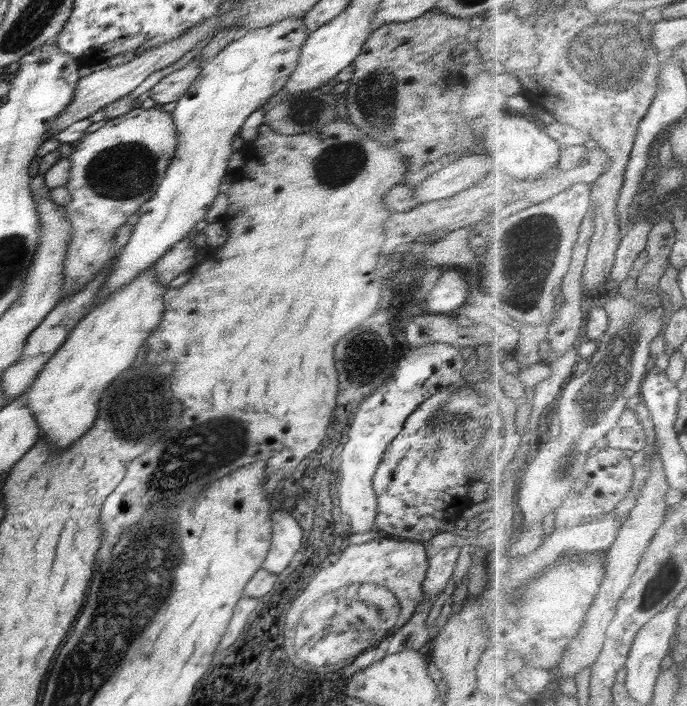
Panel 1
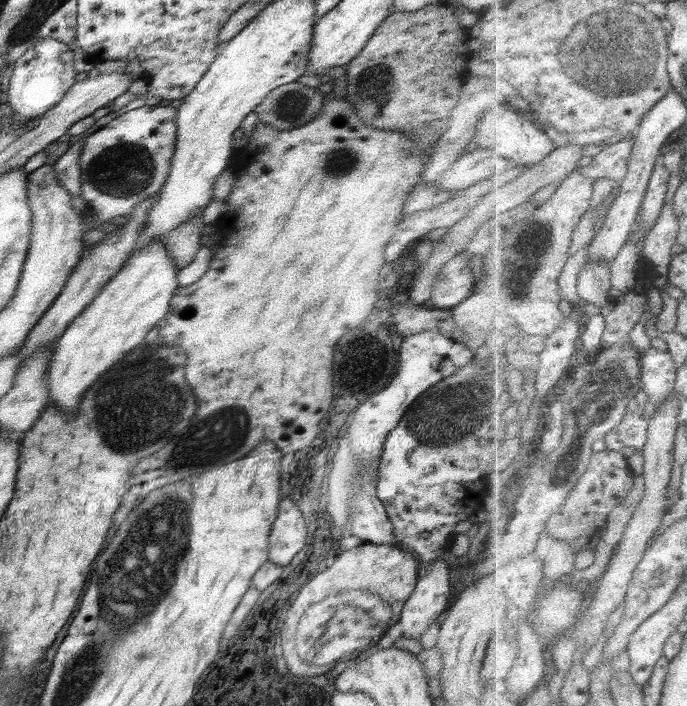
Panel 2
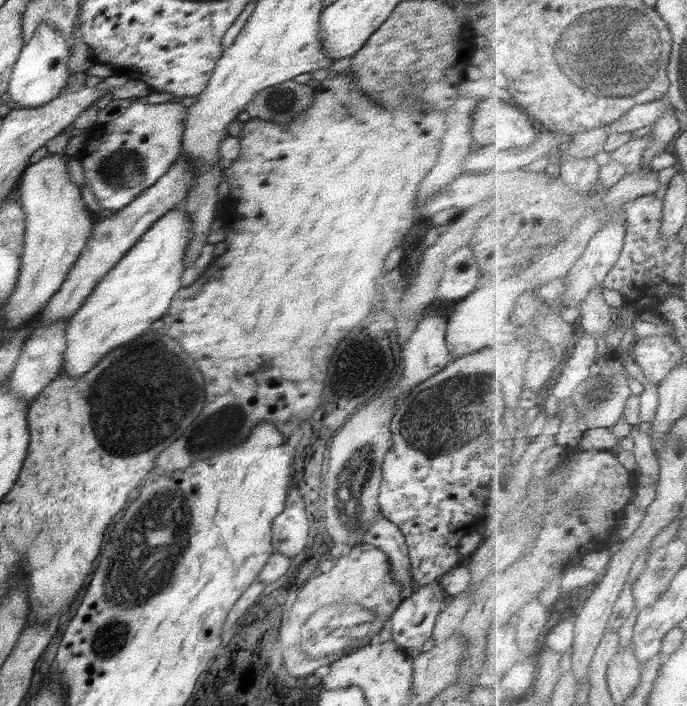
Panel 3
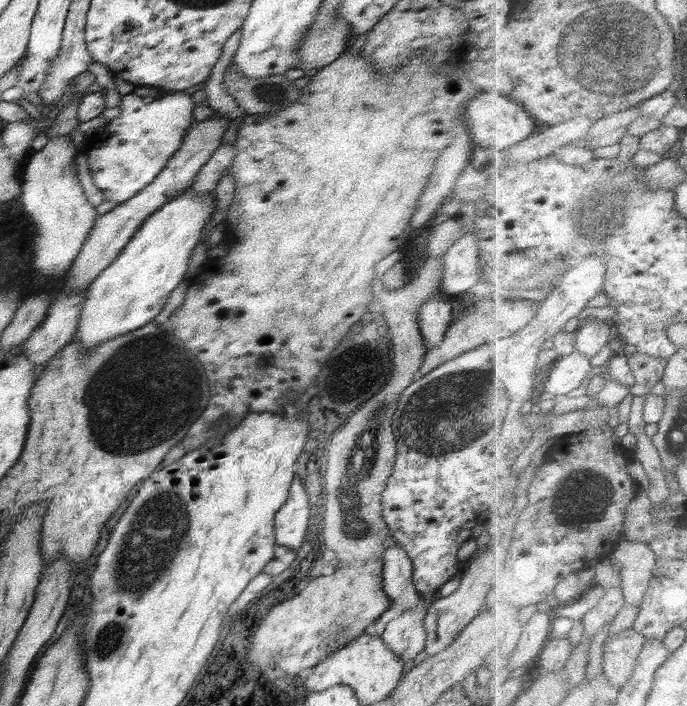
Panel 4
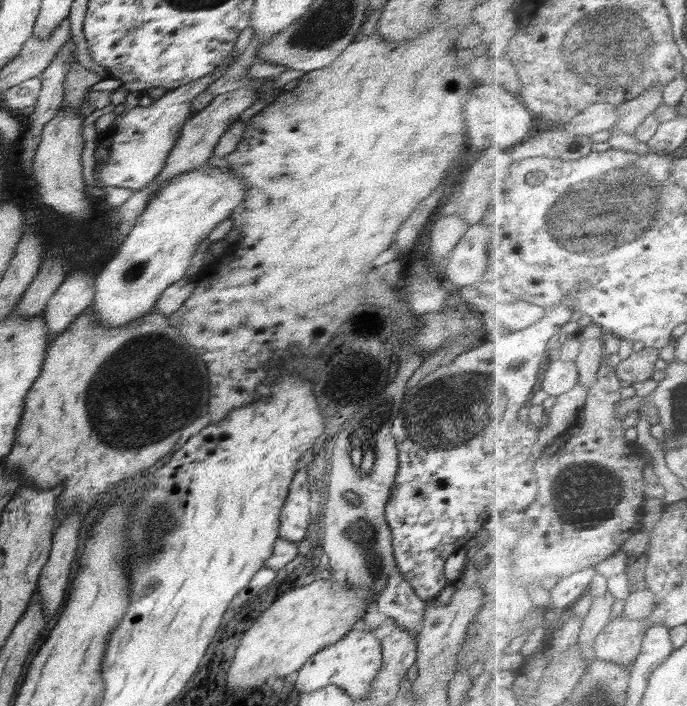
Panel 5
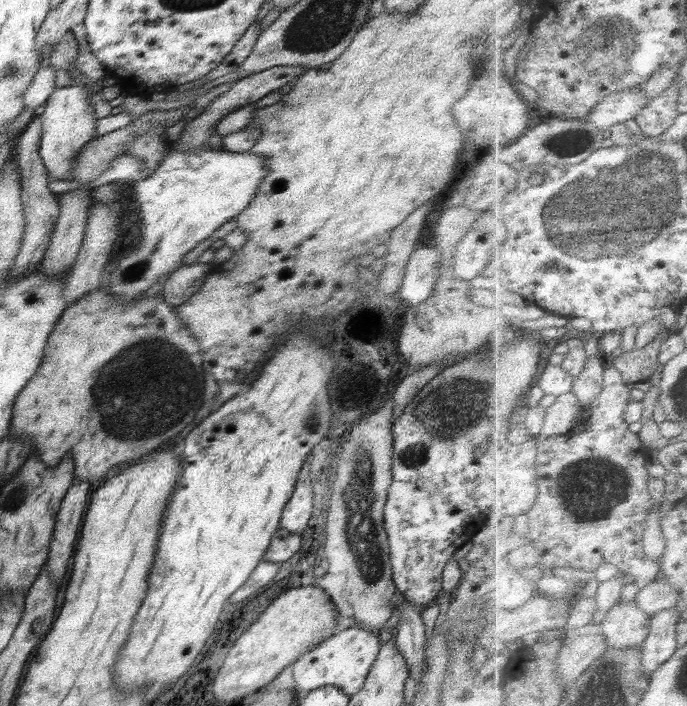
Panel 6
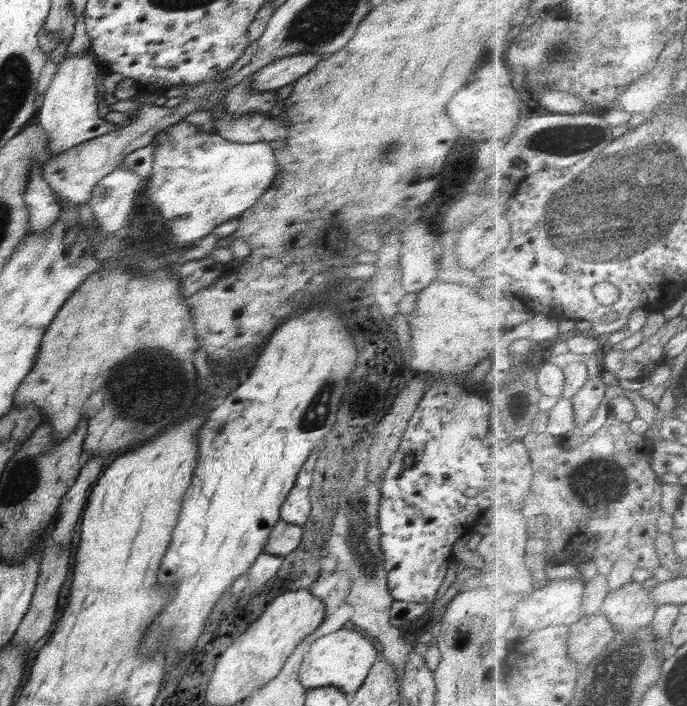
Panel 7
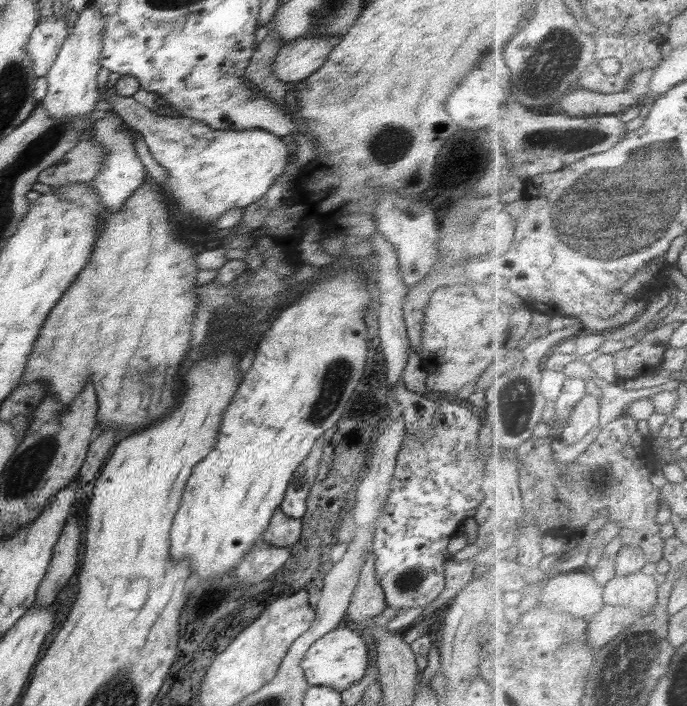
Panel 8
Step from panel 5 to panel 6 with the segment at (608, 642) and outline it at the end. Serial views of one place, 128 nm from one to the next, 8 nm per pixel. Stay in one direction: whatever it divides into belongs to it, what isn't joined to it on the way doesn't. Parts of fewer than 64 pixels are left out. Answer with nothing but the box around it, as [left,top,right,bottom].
[604,602,652,648]

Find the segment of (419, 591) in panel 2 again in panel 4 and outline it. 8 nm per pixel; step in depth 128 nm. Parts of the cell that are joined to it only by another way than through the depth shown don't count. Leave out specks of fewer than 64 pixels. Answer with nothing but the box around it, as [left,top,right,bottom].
[381,597,433,662]

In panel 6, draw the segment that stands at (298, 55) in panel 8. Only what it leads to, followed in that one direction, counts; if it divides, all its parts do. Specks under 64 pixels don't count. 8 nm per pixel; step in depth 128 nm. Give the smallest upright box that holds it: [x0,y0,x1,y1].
[177,66,307,151]

